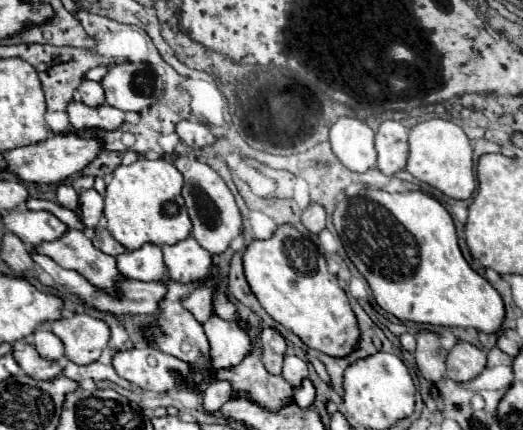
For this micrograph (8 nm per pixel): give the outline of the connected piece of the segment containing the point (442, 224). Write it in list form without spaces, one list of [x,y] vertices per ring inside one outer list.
[[[365,188],[359,196],[341,194],[333,212],[333,226],[343,240],[347,256],[365,276],[377,304],[385,312],[397,316],[401,322],[411,320],[433,326],[463,326],[477,328],[485,334],[499,330],[505,318],[503,300],[497,290],[467,264],[457,242],[453,218],[433,196],[421,190],[391,194],[379,188]]]

